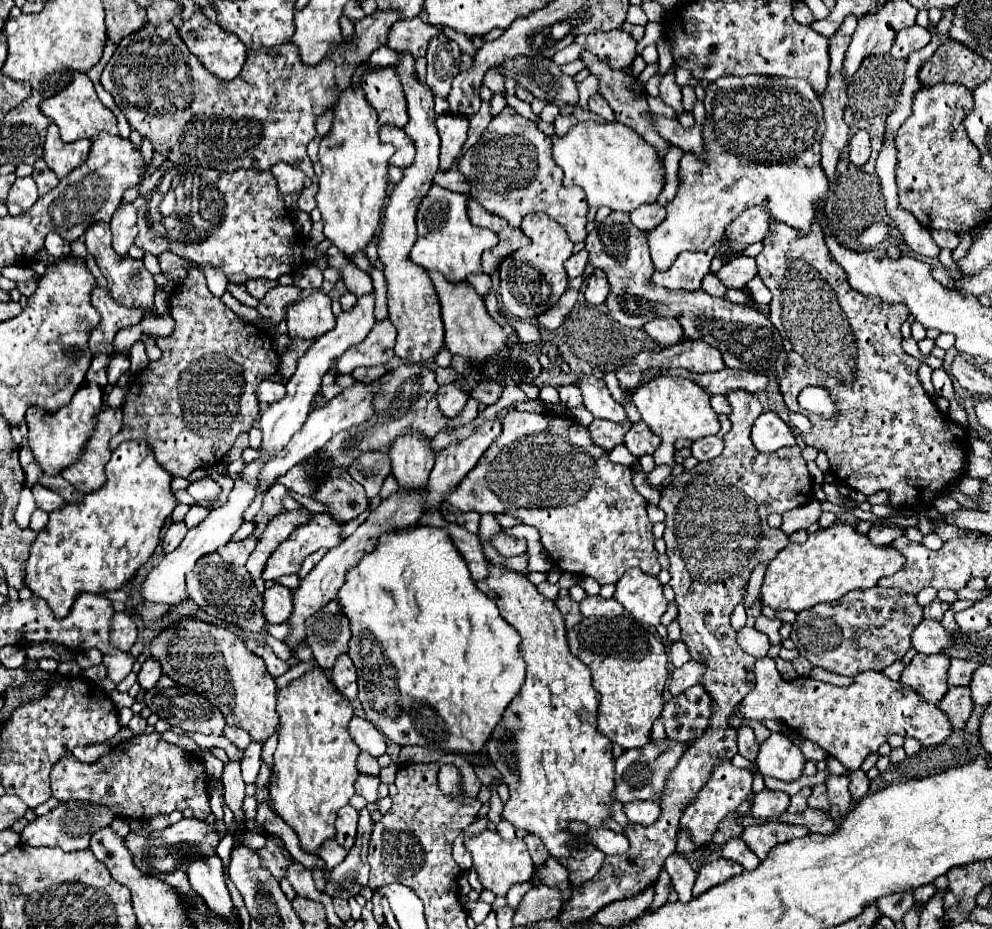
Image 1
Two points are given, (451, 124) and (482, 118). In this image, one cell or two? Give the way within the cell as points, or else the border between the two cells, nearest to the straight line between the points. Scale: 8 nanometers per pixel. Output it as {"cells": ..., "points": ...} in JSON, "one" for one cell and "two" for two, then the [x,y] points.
{"cells":"two","points":[[457,160],[458,153],[460,153],[460,149],[462,149],[467,139],[469,129],[469,118]]}

